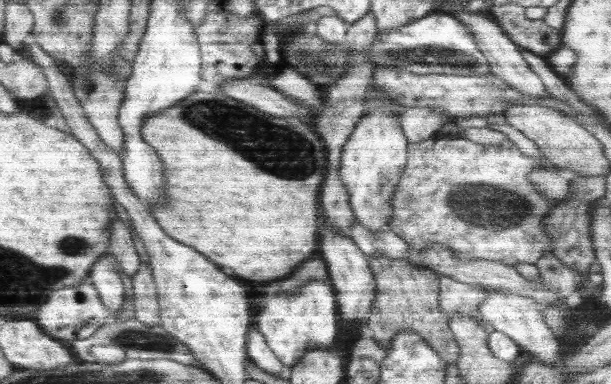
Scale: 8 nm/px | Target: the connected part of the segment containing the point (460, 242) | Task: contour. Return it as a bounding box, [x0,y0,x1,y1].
[382,135,554,266]

